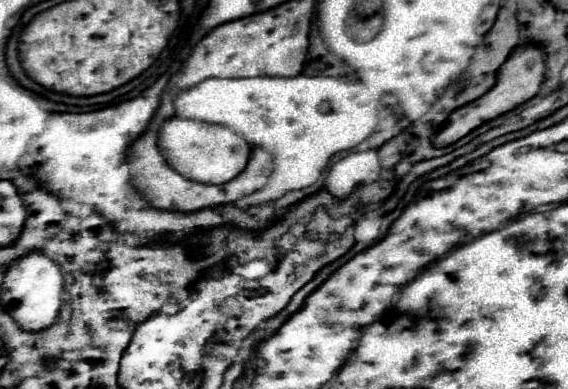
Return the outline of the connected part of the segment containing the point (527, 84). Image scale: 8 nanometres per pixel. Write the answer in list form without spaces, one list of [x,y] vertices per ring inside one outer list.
[[[520,45],[520,47],[516,47],[510,53],[508,61],[498,69],[498,81],[496,81],[496,85],[486,95],[482,95],[480,99],[476,99],[476,101],[472,101],[472,103],[468,103],[468,105],[464,105],[460,109],[456,109],[448,117],[448,123],[434,135],[432,145],[438,147],[438,149],[448,147],[448,145],[456,143],[458,139],[466,137],[470,131],[474,131],[482,123],[486,123],[486,121],[490,121],[494,117],[500,117],[500,115],[512,111],[514,107],[530,101],[538,93],[542,81],[544,81],[544,59],[542,59],[542,51],[538,47],[534,47],[534,45]]]

